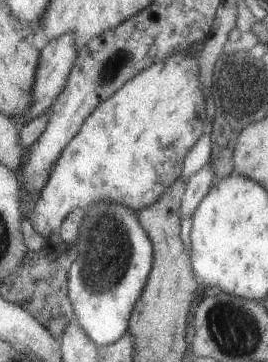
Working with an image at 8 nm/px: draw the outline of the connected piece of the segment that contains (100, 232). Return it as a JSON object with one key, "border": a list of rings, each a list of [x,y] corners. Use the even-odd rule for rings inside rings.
{"border":[[[113,200],[91,204],[76,239],[78,258],[70,265],[67,285],[75,319],[98,346],[116,342],[129,329],[129,318],[151,273],[154,249],[135,210]]]}

